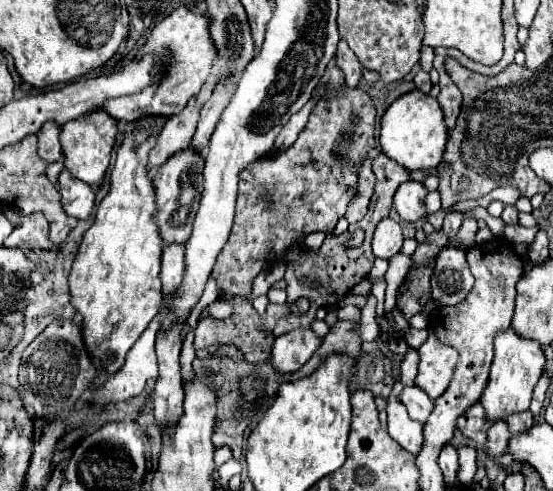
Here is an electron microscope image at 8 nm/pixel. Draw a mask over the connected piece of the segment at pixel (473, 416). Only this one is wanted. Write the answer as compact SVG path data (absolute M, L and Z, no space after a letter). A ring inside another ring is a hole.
M477 402L473 404L465 414L461 414L461 418L457 418L457 428L471 438L477 444L485 444L487 442L487 432L485 432L485 414L483 414L483 406Z

